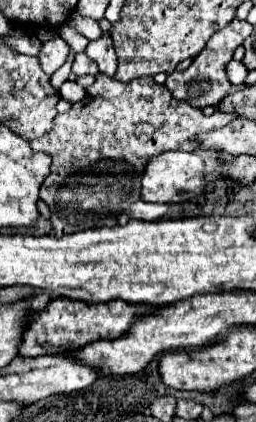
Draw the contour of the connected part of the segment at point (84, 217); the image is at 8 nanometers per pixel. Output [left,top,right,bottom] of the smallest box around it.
[30,73,234,235]

